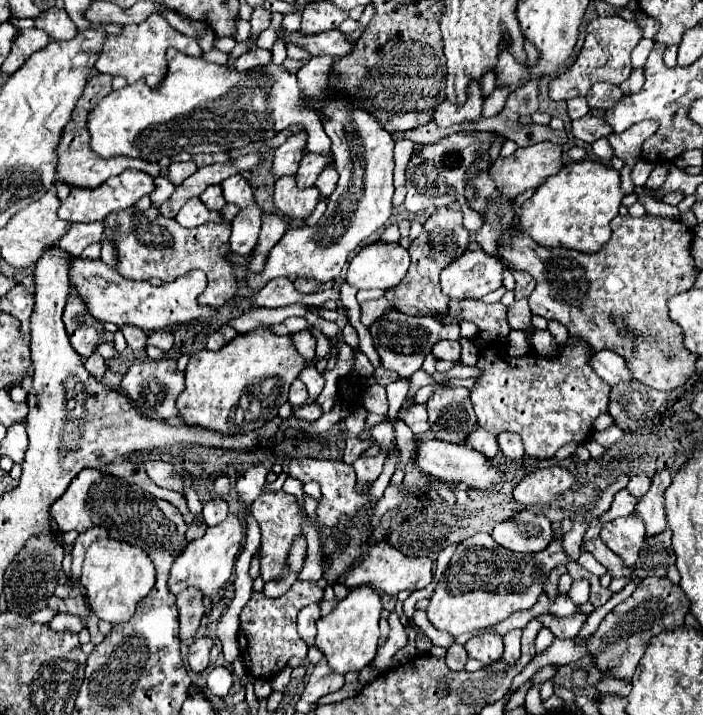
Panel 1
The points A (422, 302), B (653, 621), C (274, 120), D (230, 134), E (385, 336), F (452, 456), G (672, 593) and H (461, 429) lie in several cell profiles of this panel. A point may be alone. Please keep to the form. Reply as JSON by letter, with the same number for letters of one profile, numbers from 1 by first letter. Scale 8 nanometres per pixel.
{"A":1,"B":2,"C":3,"D":3,"E":4,"F":5,"G":2,"H":6}

